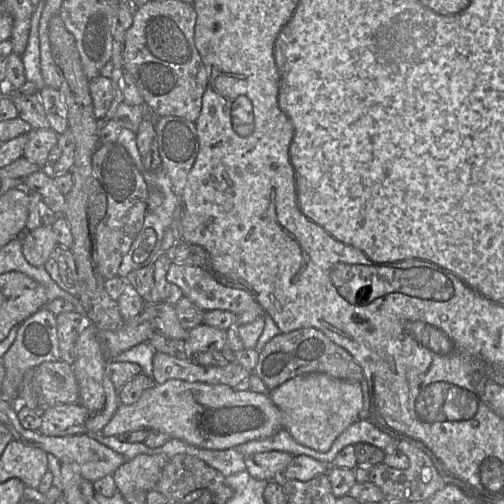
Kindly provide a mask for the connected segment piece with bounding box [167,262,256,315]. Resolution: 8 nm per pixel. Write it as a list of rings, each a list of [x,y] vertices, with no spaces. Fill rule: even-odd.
[[[173,262],[167,280],[177,285],[192,303],[204,311],[225,310],[236,315],[256,302],[246,290],[220,284],[206,269]]]

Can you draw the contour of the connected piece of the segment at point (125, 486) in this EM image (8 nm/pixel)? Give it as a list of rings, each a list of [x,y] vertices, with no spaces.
[[[140,454],[128,459],[112,475],[117,490],[122,495],[151,490],[160,479],[169,459],[161,454]]]

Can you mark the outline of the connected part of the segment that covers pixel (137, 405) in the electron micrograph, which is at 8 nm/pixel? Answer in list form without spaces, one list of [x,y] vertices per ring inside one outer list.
[[[171,379],[145,390],[134,404],[120,404],[101,434],[118,436],[142,428],[165,432],[198,448],[224,450],[269,437],[283,427],[282,414],[268,394],[250,389],[236,391],[225,384]]]

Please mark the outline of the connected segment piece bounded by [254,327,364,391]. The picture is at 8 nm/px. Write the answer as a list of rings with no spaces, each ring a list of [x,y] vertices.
[[[312,327],[281,332],[273,337],[259,352],[254,373],[269,391],[291,378],[309,373],[323,373],[334,378],[359,382],[364,378],[363,369],[346,349]]]

